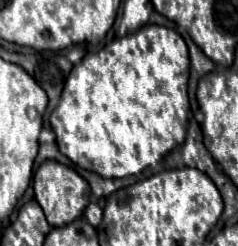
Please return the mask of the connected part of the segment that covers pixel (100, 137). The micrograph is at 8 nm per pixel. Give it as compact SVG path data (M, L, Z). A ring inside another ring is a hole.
M144 25L134 33L116 37L98 53L84 55L84 59L72 67L60 103L50 115L60 153L64 153L74 165L110 179L134 175L156 165L186 137L188 73L190 59L182 35L162 25Z

